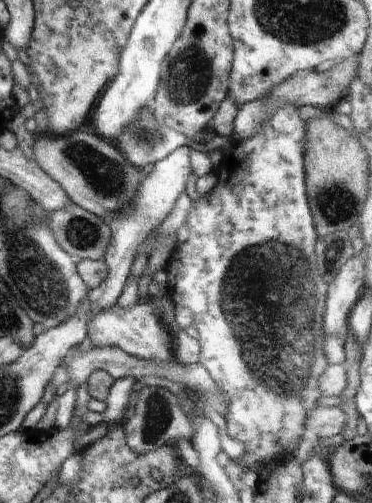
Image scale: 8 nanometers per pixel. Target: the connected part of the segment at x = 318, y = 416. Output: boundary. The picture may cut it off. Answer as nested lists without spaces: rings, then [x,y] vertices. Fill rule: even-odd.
[[[329,406],[325,409],[317,407],[305,421],[305,437],[308,440],[315,440],[341,434],[345,429],[345,421],[347,421],[347,415],[339,407]]]

